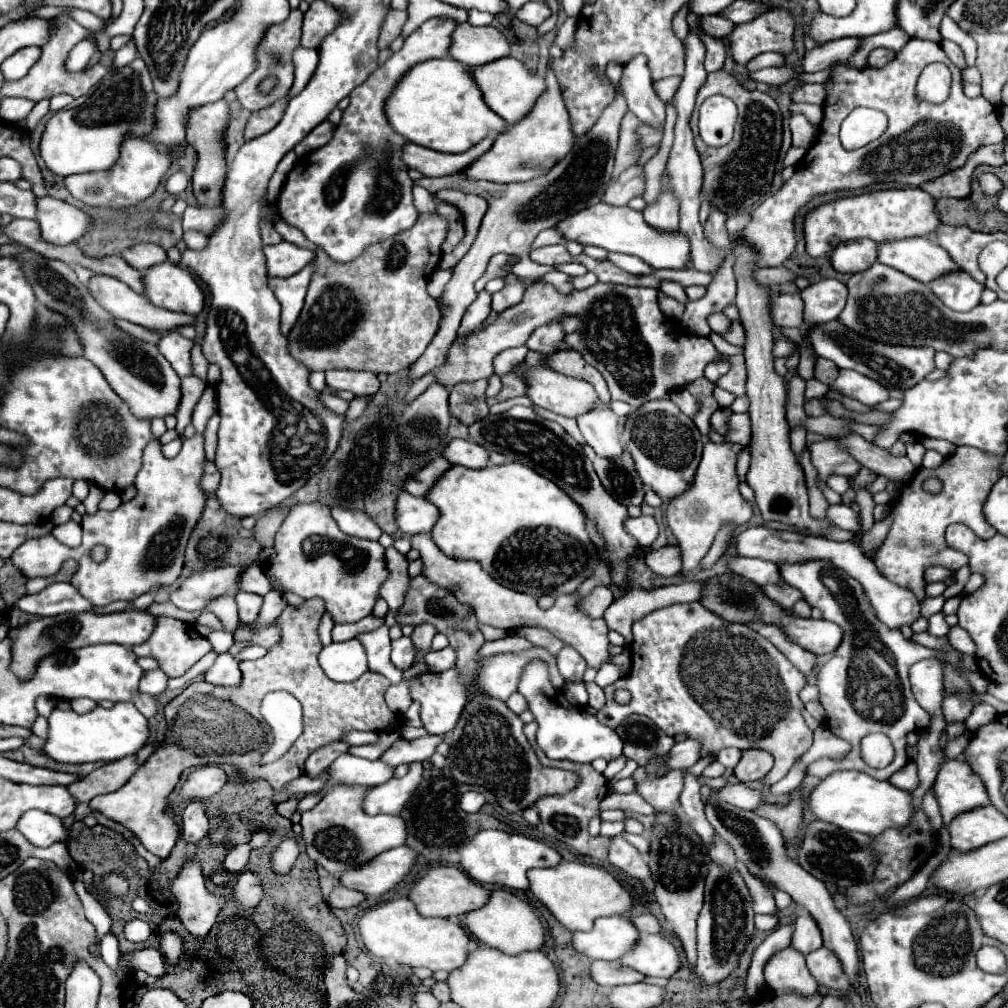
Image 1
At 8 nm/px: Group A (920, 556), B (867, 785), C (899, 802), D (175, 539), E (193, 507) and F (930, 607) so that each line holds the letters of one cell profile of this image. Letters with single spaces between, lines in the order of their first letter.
A
B C
D E
F

